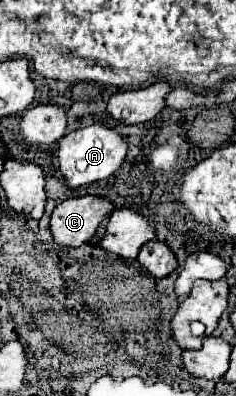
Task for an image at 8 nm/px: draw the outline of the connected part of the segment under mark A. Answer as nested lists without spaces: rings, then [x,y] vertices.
[[[102,123],[70,131],[58,141],[60,173],[64,175],[70,187],[82,187],[88,183],[96,183],[100,179],[108,179],[122,165],[124,157],[126,157],[126,141],[114,129]]]

